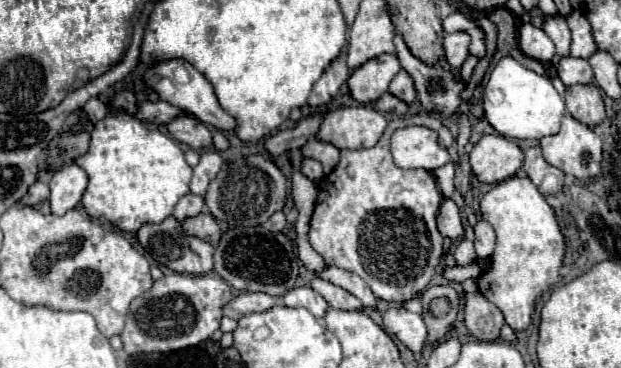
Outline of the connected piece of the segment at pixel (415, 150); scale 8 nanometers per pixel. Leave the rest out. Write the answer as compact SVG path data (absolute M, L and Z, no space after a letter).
M412 125L394 131L392 157L400 169L428 169L434 171L450 163L450 153L440 145L438 133L430 127Z

